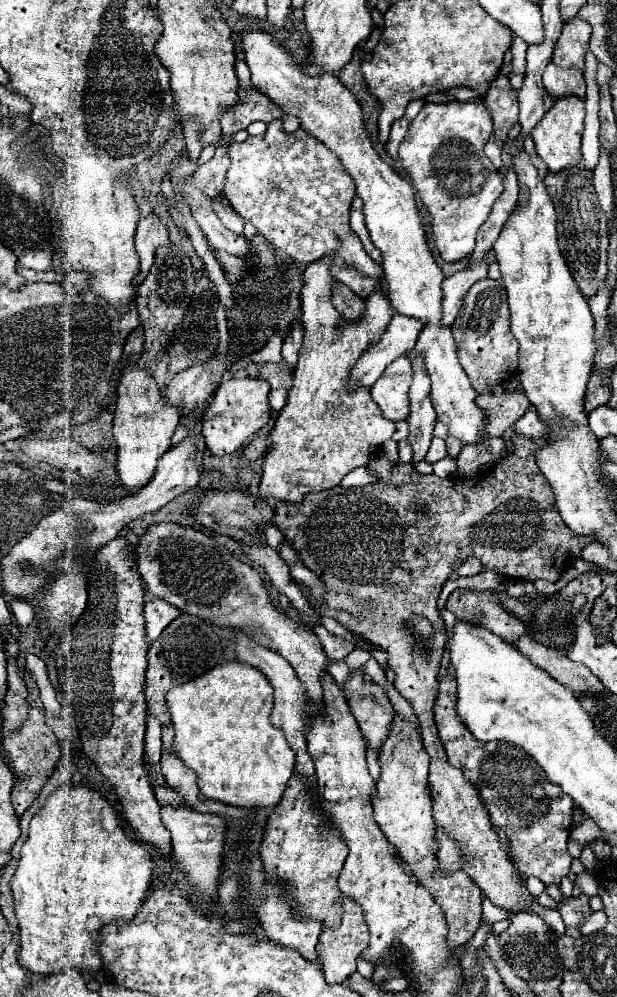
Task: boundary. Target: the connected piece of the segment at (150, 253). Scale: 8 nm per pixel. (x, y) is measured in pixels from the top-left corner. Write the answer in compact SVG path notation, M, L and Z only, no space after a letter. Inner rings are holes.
M151 212L149 216L139 220L137 234L135 234L135 244L137 244L137 254L141 258L141 272L135 278L135 284L139 284L149 274L149 268L155 260L155 248L161 246L161 244L167 244L167 242L169 242L167 228L161 224L157 214Z

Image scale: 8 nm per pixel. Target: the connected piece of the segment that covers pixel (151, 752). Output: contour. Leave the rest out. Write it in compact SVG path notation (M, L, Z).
M149 714L147 732L145 732L145 762L149 762L149 766L153 766L151 770L157 774L155 776L157 786L165 784L165 776L161 774L161 766L159 766L159 756L161 756L161 724L157 724L157 720Z

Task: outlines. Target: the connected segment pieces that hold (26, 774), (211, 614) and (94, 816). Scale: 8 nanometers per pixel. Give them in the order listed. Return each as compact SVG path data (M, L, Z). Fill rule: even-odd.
M29 706L29 716L23 722L21 730L11 736L5 736L3 748L9 752L13 768L17 770L17 776L21 780L21 782L17 782L17 786L11 792L11 804L13 804L15 812L21 816L35 802L35 798L41 794L41 788L53 774L53 768L61 756L61 748L59 748L57 736L45 724L45 714L41 710L37 710L35 706Z
M167 522L151 526L139 540L137 564L147 590L155 598L167 600L181 612L209 620L217 626L243 628L253 632L257 642L273 648L293 666L297 678L305 684L311 702L323 710L321 674L327 670L329 658L323 652L321 642L315 638L315 634L305 632L289 616L275 610L275 606L269 602L269 592L261 576L249 564L243 564L237 556L229 554L229 550L215 538L205 536L191 526Z
M59 786L33 816L29 838L21 848L21 860L11 880L21 942L21 952L17 956L19 964L37 976L51 976L65 968L75 968L79 972L101 970L99 930L113 920L135 918L135 912L145 900L151 872L151 854L143 844L133 842L123 832L119 816L107 798L87 786Z

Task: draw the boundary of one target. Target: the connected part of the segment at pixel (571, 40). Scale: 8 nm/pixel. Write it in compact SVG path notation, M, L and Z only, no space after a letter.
M575 16L563 26L561 38L557 42L557 48L553 52L553 62L563 68L579 68L583 70L585 66L585 54L589 50L589 40L591 40L591 26Z

